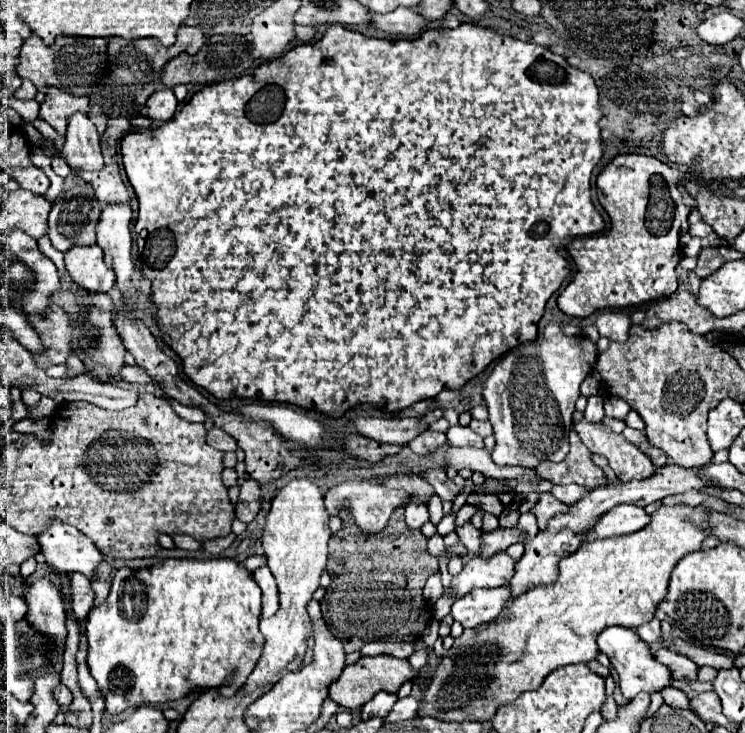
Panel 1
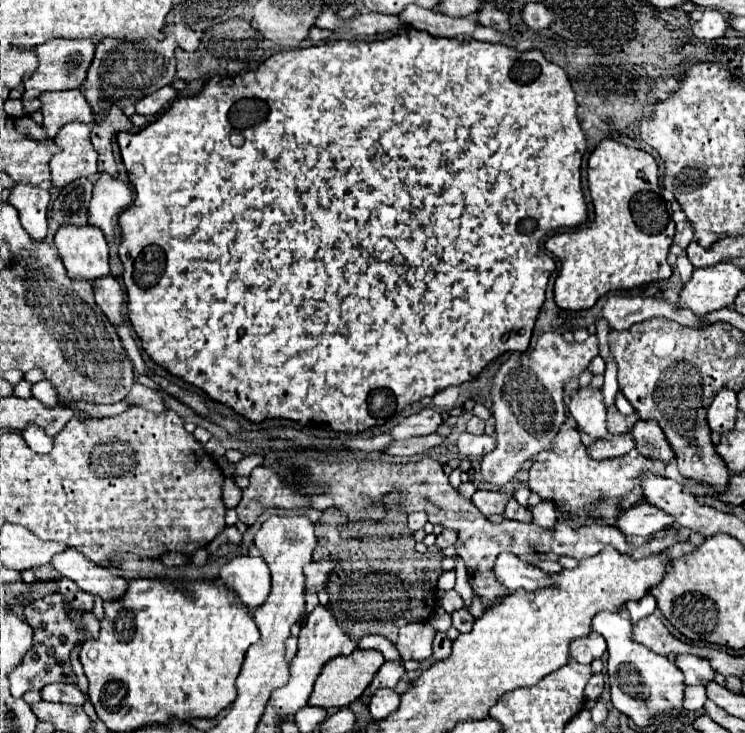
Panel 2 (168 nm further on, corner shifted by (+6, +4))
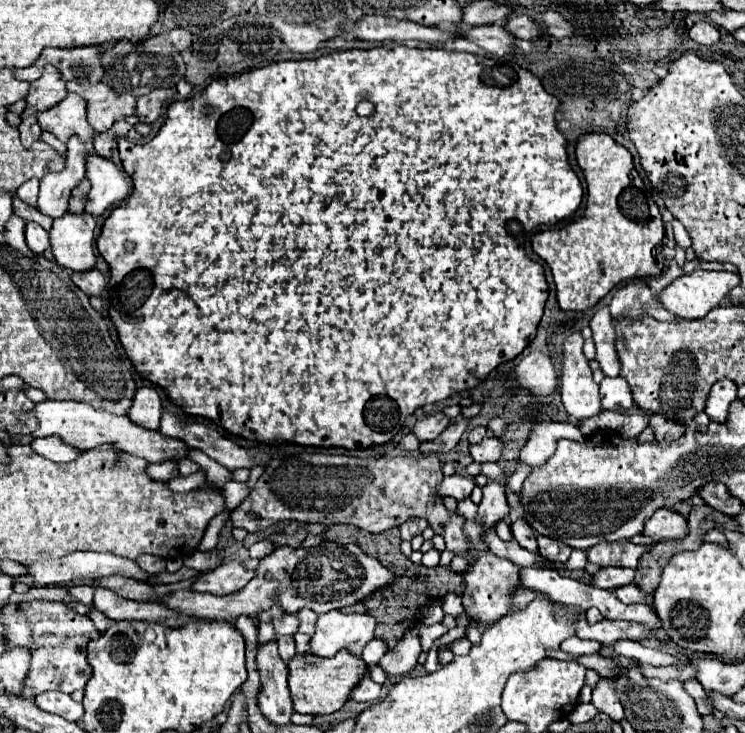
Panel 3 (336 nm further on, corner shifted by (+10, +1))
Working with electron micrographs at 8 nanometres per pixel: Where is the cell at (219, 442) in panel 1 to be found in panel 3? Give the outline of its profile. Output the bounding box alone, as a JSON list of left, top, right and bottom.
[168,471,206,493]

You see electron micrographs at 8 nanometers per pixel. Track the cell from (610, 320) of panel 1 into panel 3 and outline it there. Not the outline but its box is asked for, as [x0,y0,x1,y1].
[610,279,654,317]

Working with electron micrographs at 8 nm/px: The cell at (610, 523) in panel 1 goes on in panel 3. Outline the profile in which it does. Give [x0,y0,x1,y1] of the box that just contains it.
[644,509,688,541]

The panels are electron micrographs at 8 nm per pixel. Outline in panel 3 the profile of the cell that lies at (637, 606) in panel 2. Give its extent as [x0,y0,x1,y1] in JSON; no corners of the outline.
[612,583,648,603]

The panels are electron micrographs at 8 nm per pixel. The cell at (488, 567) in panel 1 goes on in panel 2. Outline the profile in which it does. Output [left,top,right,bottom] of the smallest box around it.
[492,552,550,592]

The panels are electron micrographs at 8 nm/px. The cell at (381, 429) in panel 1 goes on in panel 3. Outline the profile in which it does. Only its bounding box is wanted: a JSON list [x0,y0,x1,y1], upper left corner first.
[414,413,450,441]

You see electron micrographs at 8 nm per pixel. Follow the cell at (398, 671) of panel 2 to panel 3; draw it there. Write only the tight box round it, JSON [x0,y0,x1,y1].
[380,627,420,675]

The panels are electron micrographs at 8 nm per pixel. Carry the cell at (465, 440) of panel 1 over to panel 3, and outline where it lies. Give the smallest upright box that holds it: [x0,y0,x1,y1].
[470,437,504,463]

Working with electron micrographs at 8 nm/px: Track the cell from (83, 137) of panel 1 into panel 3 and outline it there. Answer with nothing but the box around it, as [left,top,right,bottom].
[36,137,86,219]

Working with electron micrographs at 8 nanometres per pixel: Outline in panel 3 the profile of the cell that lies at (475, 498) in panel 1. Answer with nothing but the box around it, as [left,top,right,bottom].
[438,473,476,501]

